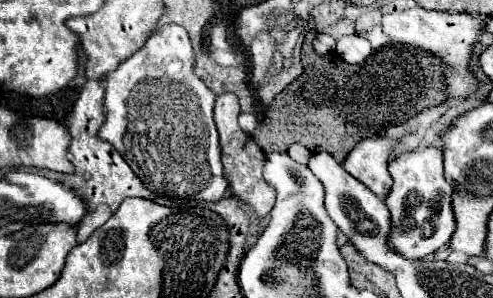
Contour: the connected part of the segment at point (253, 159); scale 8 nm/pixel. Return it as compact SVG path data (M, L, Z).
M222 93L216 99L216 107L214 107L214 121L220 133L220 147L222 147L222 163L224 163L224 171L226 171L226 179L234 191L234 195L238 199L242 199L244 203L248 203L254 213L262 219L266 217L274 203L276 203L276 195L274 189L262 179L262 167L264 167L264 153L260 151L260 147L240 129L238 125L238 115L240 115L240 105L238 105L238 97L234 93Z

